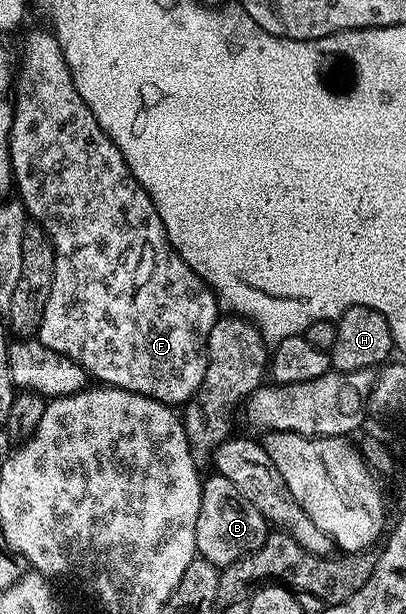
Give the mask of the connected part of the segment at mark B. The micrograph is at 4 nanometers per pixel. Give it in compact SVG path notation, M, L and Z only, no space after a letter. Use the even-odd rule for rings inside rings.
M212 474L212 477L205 479L200 486L200 505L198 506L198 526L196 527L196 550L197 553L203 559L209 560L210 563L215 564L217 568L223 570L228 567L229 564L233 564L234 562L238 562L239 560L244 559L245 556L252 555L253 552L257 552L261 546L264 545L264 539L268 536L270 531L270 525L267 520L265 520L263 514L259 512L256 508L255 504L253 504L250 498L246 498L242 494L242 490L238 490L238 486L234 486L234 482L230 482L230 478L226 478L225 476L219 474Z

